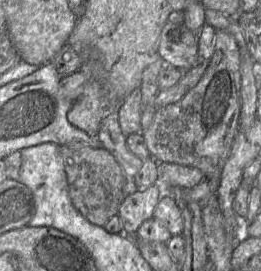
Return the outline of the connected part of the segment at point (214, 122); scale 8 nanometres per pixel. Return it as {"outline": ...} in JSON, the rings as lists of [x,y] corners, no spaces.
{"outline":[[[216,31],[214,53],[212,58],[207,62],[207,68],[203,77],[181,100],[158,109],[151,124],[144,130],[143,135],[151,157],[159,163],[174,163],[195,167],[201,170],[206,178],[221,179],[222,171],[230,155],[235,135],[240,128],[240,67],[240,50],[235,38],[226,31]]]}

